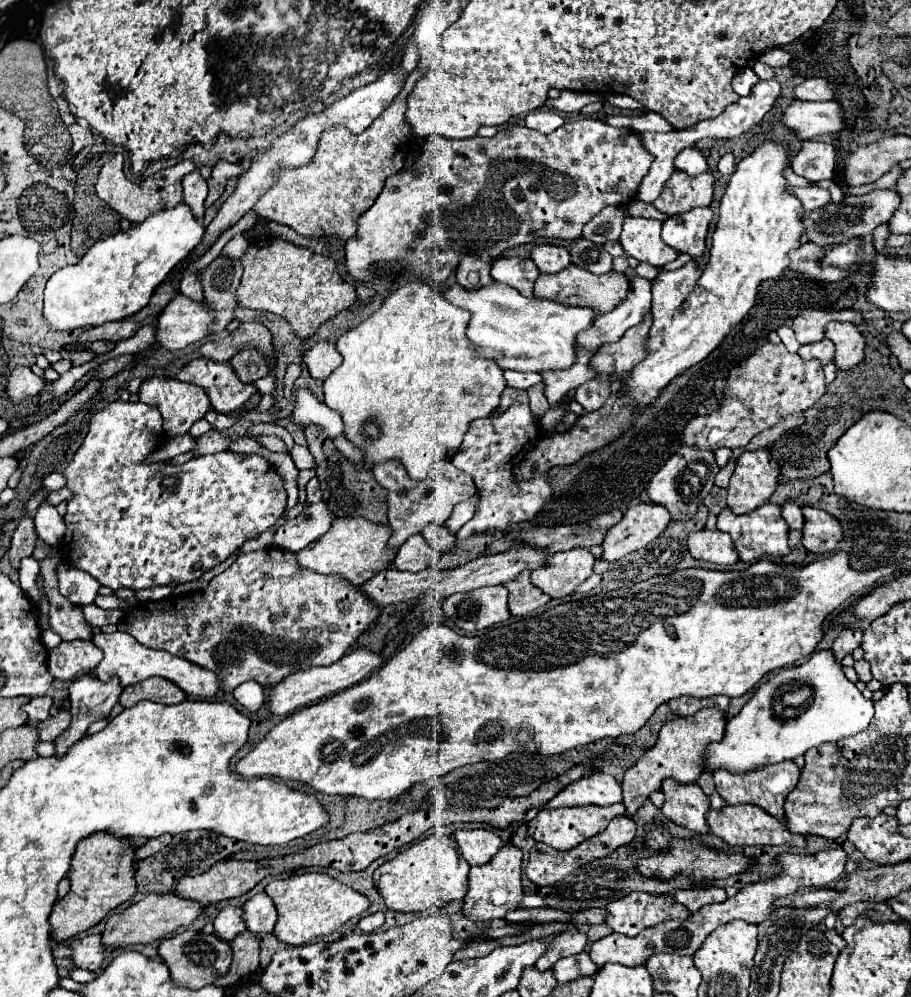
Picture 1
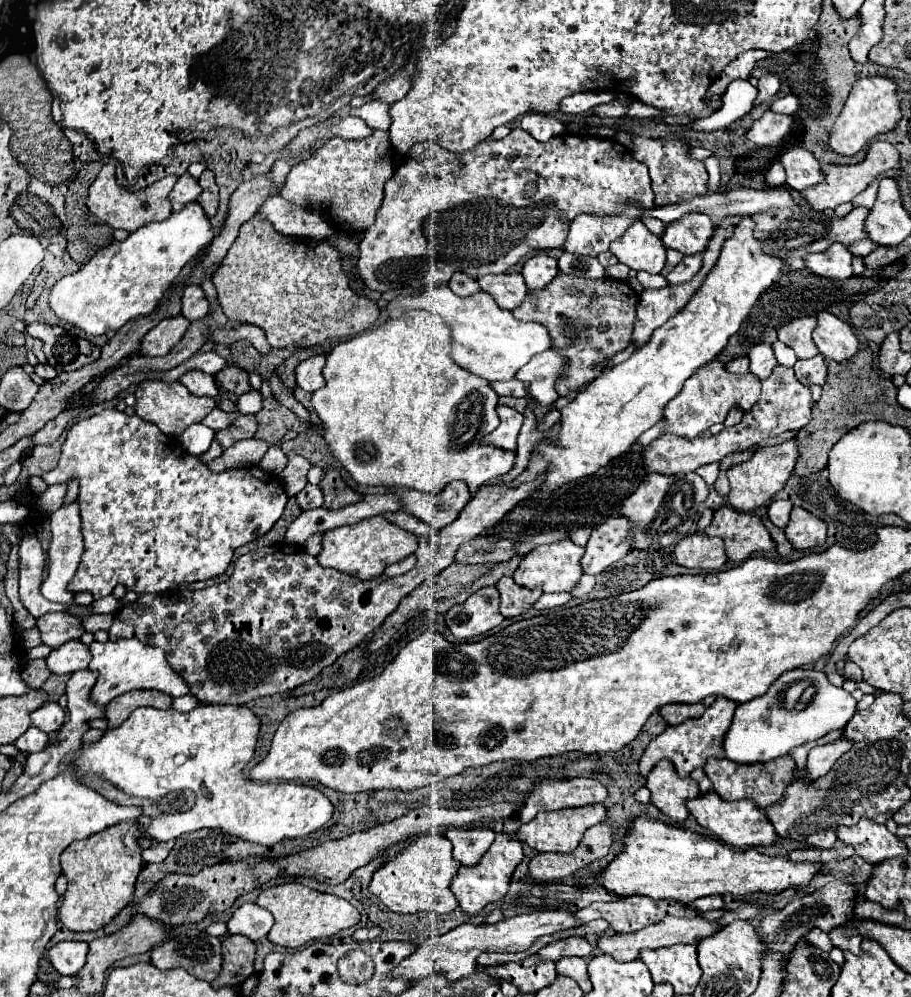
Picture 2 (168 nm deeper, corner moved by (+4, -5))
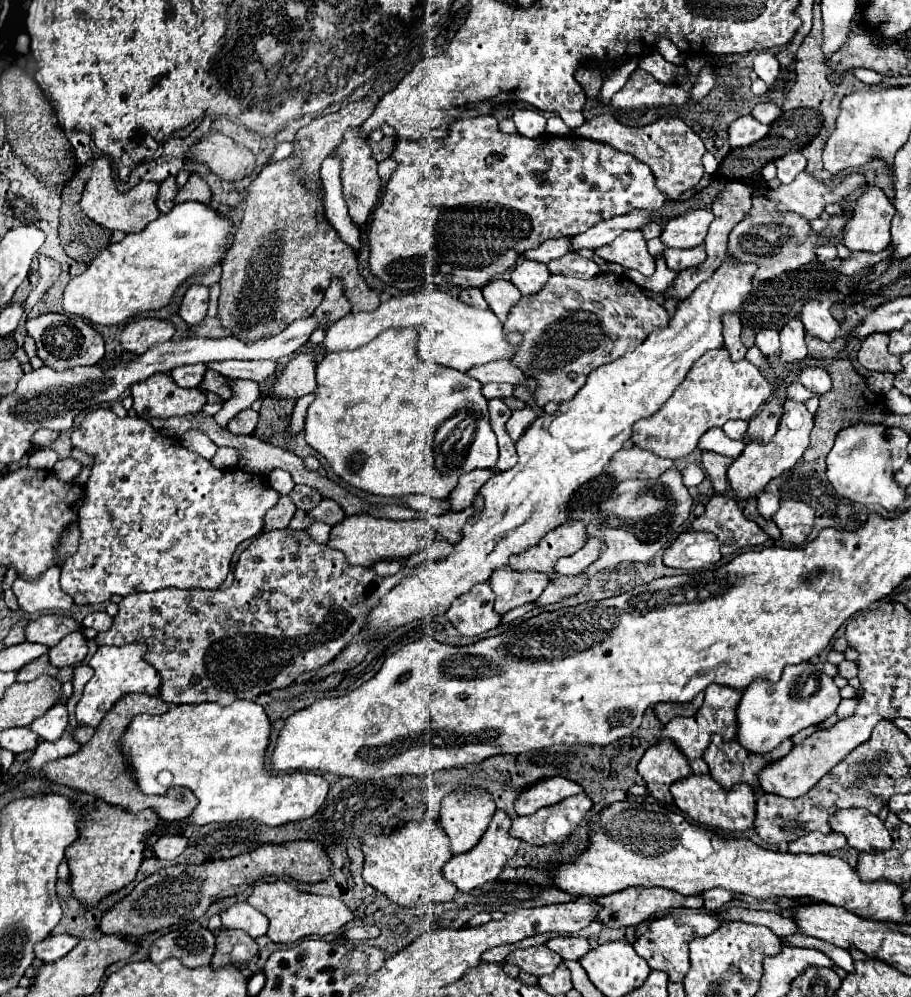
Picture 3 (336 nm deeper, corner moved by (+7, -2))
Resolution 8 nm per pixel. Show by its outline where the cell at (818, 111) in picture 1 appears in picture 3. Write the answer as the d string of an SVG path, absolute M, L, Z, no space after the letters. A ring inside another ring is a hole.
M750 114L748 116L742 116L742 118L734 120L728 126L728 142L730 142L730 148L750 146L750 144L758 142L760 138L764 138L768 134L768 130L770 130L770 126L756 122Z

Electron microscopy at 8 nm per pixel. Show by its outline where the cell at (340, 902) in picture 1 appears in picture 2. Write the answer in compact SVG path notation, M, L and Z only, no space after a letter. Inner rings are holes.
M285 883L285 885L275 885L269 889L263 889L257 897L257 905L271 911L271 915L275 919L275 925L269 931L267 939L271 943L287 947L287 949L299 949L305 943L331 937L331 935L335 935L347 927L355 927L359 923L359 911L349 901L345 901L343 897L337 897L337 895L313 891L299 883Z

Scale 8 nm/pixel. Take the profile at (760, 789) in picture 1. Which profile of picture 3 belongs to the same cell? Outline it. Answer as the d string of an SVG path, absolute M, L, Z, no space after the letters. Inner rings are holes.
M714 734L710 746L704 752L704 760L710 766L710 776L724 788L732 788L738 782L748 782L752 788L758 788L758 772L766 764L786 756L790 750L792 740L788 738L786 742L782 742L782 746L774 748L770 754L760 756L740 746L740 742L736 740L726 742L722 740L722 736Z

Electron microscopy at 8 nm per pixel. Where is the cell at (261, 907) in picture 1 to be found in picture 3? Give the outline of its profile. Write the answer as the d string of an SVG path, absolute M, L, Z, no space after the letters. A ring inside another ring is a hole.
M238 902L224 910L222 914L222 926L224 928L240 928L248 932L252 938L264 936L268 930L268 920L262 912L252 908L248 902Z

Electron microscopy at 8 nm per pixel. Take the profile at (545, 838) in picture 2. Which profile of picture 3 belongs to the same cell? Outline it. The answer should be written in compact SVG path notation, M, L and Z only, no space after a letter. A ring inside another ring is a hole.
M586 792L570 796L554 806L536 810L532 816L518 816L512 822L510 834L528 844L556 844L564 842L592 808L592 800Z

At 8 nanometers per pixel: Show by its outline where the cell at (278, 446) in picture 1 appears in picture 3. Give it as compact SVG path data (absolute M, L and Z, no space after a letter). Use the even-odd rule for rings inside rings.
M218 448L218 452L214 454L214 458L210 460L214 468L230 468L230 466L236 466L238 464L238 450L234 448Z

